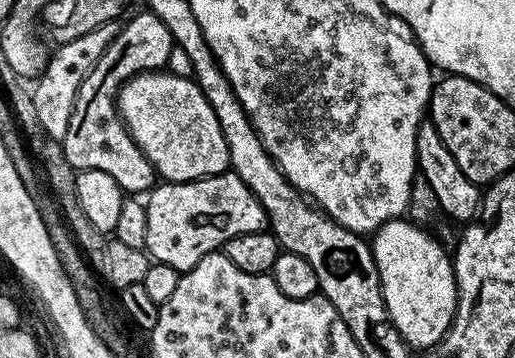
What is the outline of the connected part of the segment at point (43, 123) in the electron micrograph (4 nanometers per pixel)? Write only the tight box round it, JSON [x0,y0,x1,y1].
[34,23,118,142]

